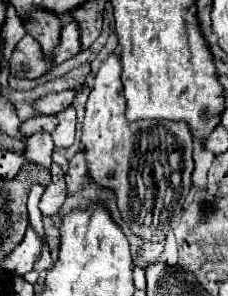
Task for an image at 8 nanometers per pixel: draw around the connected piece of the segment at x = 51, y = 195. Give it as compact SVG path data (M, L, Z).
M53 164L51 166L51 184L45 188L41 202L39 202L39 210L45 216L53 216L61 210L63 202L65 202L65 172Z

